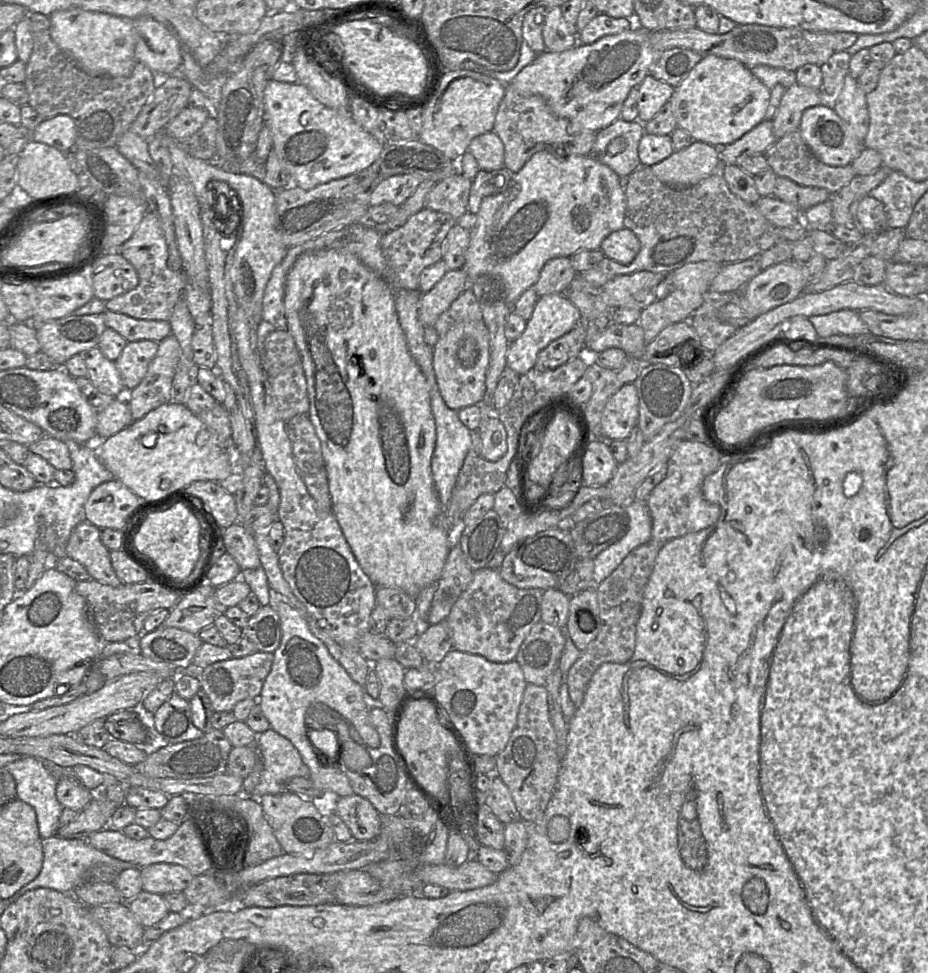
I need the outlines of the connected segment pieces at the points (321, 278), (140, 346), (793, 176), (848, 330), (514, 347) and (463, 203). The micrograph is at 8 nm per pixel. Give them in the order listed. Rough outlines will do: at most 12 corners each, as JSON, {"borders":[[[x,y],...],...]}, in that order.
{"borders":[[[301,254],[286,328],[332,512],[416,599],[457,531],[394,291]],[[127,342],[115,361],[126,391],[144,378],[159,343]],[[799,129],[763,155],[776,175],[838,192],[856,176],[850,164],[829,166]],[[850,309],[808,318],[819,337],[869,331]],[[564,293],[538,298],[506,366],[520,376],[581,314]],[[457,172],[437,182],[424,207],[458,221],[468,212],[471,180]]]}

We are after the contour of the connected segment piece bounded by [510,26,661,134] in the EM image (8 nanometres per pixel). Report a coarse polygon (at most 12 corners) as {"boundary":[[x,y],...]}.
{"boundary":[[638,26],[544,51],[510,87],[568,133],[620,118],[661,52]]}

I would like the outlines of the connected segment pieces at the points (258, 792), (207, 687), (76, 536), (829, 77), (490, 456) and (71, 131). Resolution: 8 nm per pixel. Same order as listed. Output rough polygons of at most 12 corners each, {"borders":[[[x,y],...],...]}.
{"borders":[[[273,729],[258,735],[259,784],[250,797],[287,792],[309,777],[299,751]],[[273,653],[215,662],[196,674],[214,711],[259,698]],[[80,522],[65,555],[81,563],[91,579],[122,584],[100,538],[101,529]],[[834,53],[820,68],[822,104],[833,109],[851,55]],[[494,413],[477,430],[480,456],[490,462],[507,451],[506,430]],[[68,115],[44,119],[31,139],[68,153],[76,142]]]}

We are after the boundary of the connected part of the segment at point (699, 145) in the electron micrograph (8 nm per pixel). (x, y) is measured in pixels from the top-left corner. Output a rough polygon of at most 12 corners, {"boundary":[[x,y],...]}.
{"boundary":[[694,141],[650,167],[664,184],[690,187],[709,177],[716,147]]}

